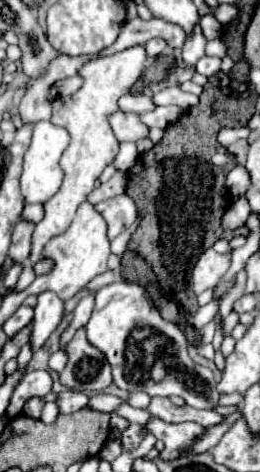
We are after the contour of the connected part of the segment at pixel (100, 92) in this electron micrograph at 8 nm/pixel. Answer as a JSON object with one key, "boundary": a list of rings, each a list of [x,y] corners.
{"boundary":[[[141,45],[125,49],[121,53],[115,53],[111,57],[101,57],[101,59],[93,59],[89,61],[89,65],[81,67],[81,77],[85,79],[83,87],[69,95],[69,97],[57,97],[53,101],[53,117],[51,121],[55,125],[63,125],[69,135],[71,135],[71,145],[67,147],[63,159],[61,159],[61,167],[65,171],[65,179],[59,187],[59,191],[45,203],[45,217],[41,223],[35,225],[33,231],[33,241],[31,241],[31,255],[29,261],[25,261],[23,271],[19,275],[19,283],[17,283],[17,291],[29,287],[33,283],[35,271],[33,265],[39,261],[41,251],[45,247],[45,243],[51,237],[57,237],[61,233],[65,233],[65,229],[71,225],[73,215],[77,211],[77,207],[87,201],[87,195],[93,191],[93,183],[97,181],[97,177],[103,173],[103,169],[115,159],[117,151],[119,151],[119,141],[113,135],[113,131],[109,129],[109,113],[115,113],[117,107],[117,99],[125,93],[129,93],[131,85],[141,77],[141,73],[145,71],[145,49]]]}

